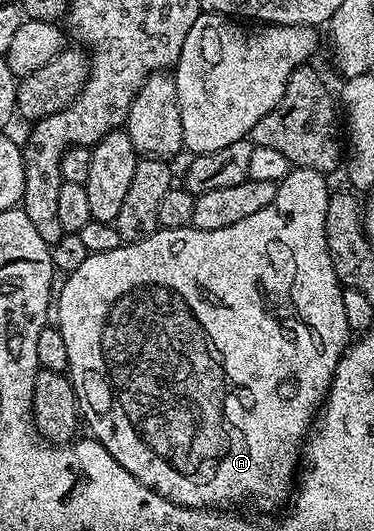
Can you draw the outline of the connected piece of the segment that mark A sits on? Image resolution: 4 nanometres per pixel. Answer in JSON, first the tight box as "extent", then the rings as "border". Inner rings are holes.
{"extent":[56,168,352,511],"border":[[[291,168],[291,171],[283,181],[278,182],[276,199],[264,207],[264,211],[256,211],[256,215],[248,215],[248,219],[240,219],[240,223],[232,223],[232,227],[220,227],[220,231],[204,231],[187,227],[184,229],[164,229],[159,228],[158,232],[143,237],[140,241],[129,243],[118,243],[115,249],[110,249],[107,253],[91,252],[88,259],[76,271],[72,271],[63,281],[62,290],[56,293],[56,313],[58,309],[58,320],[56,326],[64,337],[64,343],[68,349],[68,376],[74,385],[74,393],[78,396],[78,407],[81,420],[90,428],[89,436],[98,441],[128,471],[128,475],[136,475],[144,487],[155,489],[165,501],[171,501],[177,505],[183,505],[189,509],[216,509],[223,507],[238,507],[246,500],[255,501],[259,505],[259,510],[274,511],[277,505],[285,506],[291,500],[292,490],[296,485],[296,474],[300,469],[300,450],[304,445],[304,438],[311,432],[316,420],[316,414],[323,408],[327,393],[330,392],[330,385],[334,381],[334,372],[340,363],[342,354],[346,352],[352,341],[352,334],[348,327],[348,318],[344,315],[344,299],[342,298],[343,285],[339,283],[336,271],[332,267],[332,255],[328,251],[328,239],[326,238],[326,212],[328,211],[328,199],[332,192],[331,186],[326,186],[327,178],[318,173],[315,169]]]}

